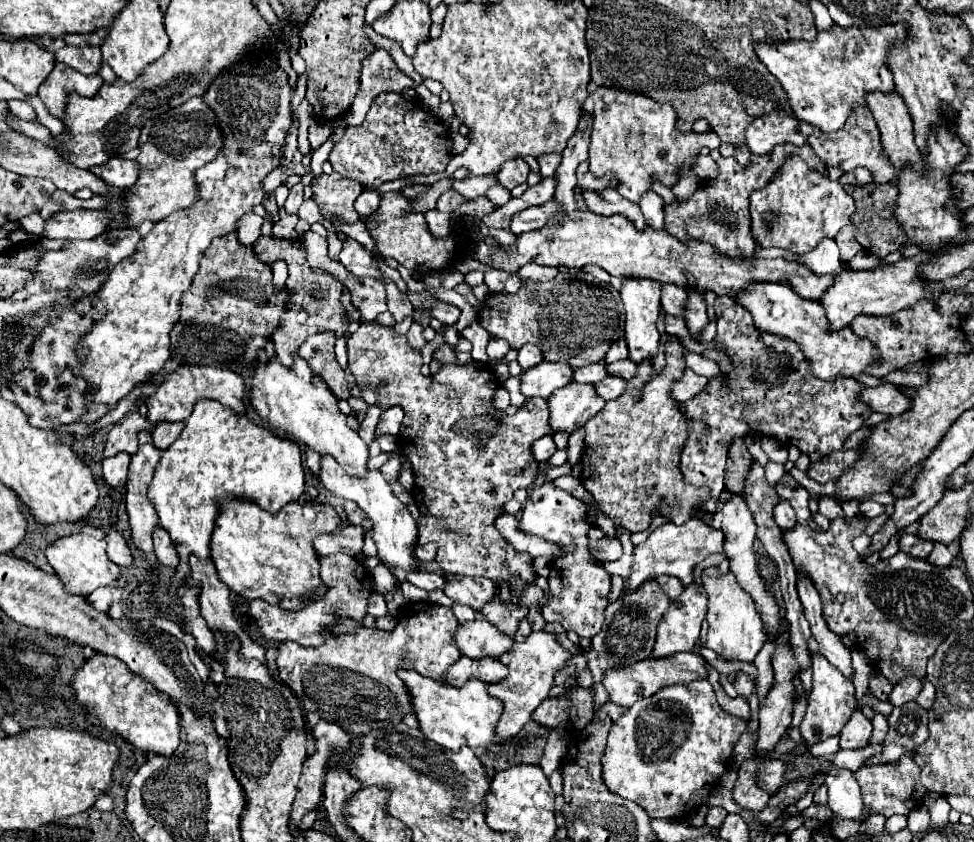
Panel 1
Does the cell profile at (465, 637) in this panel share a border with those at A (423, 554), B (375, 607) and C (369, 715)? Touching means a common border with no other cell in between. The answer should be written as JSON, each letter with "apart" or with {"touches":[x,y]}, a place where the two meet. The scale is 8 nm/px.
{"A":"apart","B":"apart","C":{"touches":[456,642]}}

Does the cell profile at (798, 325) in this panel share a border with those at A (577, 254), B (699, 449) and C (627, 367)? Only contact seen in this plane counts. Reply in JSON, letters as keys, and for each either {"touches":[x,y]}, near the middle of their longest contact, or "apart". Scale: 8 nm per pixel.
{"A":{"touches":[777,284]},"B":{"touches":[791,340]},"C":"apart"}

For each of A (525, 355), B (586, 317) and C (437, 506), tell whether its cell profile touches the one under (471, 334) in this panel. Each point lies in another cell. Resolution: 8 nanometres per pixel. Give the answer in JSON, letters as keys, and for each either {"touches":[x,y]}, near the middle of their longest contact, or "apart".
{"A":"apart","B":{"touches":[483,328]},"C":{"touches":[479,361]}}

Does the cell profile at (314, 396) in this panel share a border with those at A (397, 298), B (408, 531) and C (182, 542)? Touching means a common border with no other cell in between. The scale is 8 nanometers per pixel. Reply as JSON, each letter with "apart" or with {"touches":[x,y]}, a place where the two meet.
{"A":"apart","B":{"touches":[345,470]},"C":{"touches":[277,433]}}

